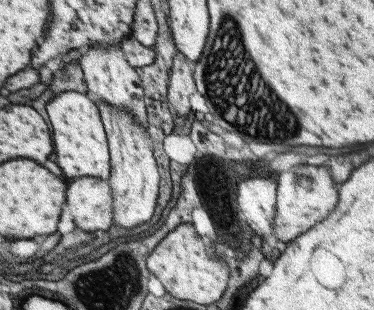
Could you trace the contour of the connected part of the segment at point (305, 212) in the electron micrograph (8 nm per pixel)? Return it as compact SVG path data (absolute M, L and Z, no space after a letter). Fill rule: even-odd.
M307 164L295 165L278 173L275 190L276 211L272 217L272 232L274 232L274 237L280 245L298 238L298 235L310 230L310 227L317 226L318 222L326 219L328 214L337 206L336 190L332 186L330 176L333 174L324 166Z

